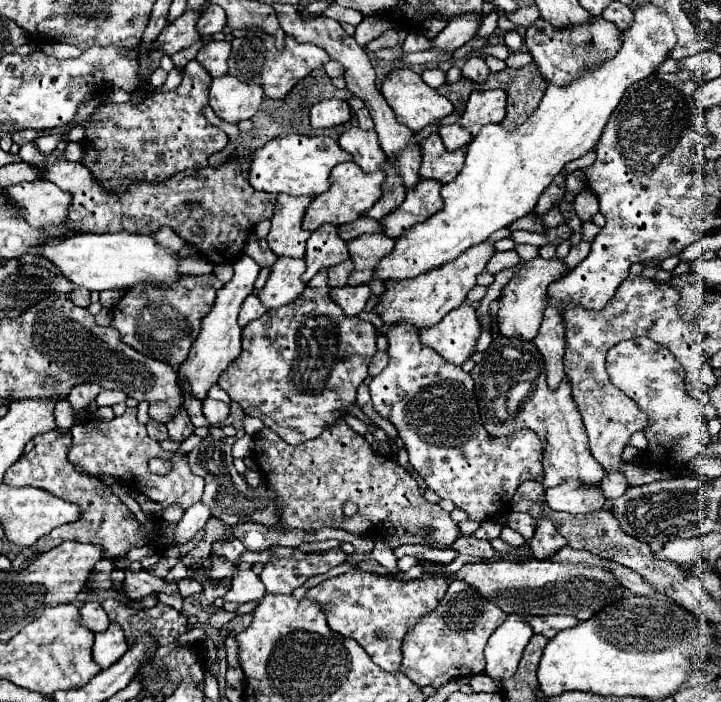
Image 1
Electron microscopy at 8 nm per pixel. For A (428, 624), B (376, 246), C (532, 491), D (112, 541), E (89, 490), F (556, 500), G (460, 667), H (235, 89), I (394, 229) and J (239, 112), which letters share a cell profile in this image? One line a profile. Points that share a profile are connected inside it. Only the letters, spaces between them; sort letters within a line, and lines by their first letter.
A G
B
C
D E
F
H J
I

